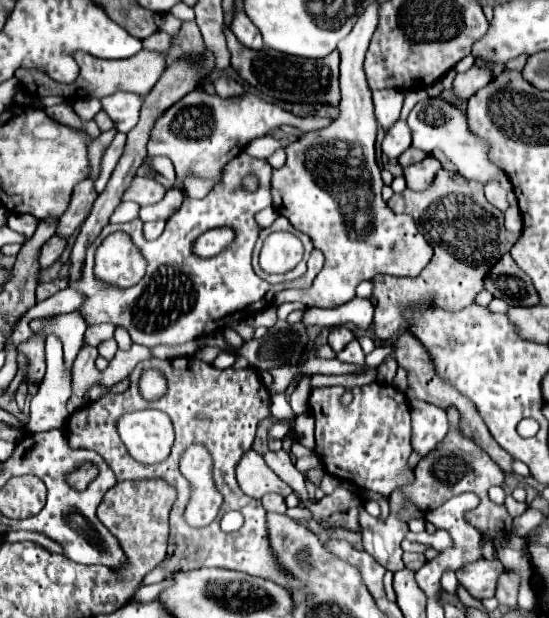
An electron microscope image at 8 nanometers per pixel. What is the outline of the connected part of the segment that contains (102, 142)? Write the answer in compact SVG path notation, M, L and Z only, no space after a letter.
M113 128L113 130L109 130L109 132L101 132L101 136L91 144L91 150L89 150L89 156L91 156L91 162L93 162L93 166L95 166L95 172L91 174L91 178L95 180L97 178L97 174L99 174L99 162L101 162L101 156L103 156L103 152L105 152L105 148L111 144L111 140L113 140L113 136L117 134L117 130Z

